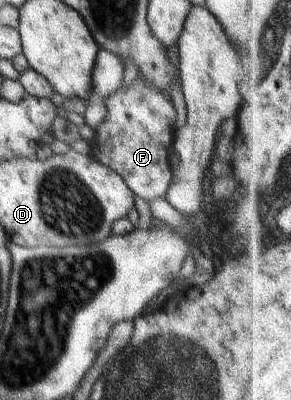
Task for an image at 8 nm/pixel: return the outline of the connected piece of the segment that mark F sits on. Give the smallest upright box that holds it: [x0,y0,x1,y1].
[89,77,177,202]

